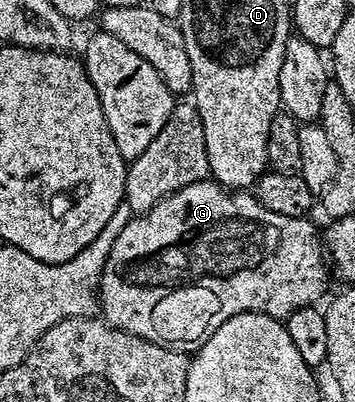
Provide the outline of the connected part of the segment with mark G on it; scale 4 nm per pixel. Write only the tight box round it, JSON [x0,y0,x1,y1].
[99,178,331,346]

